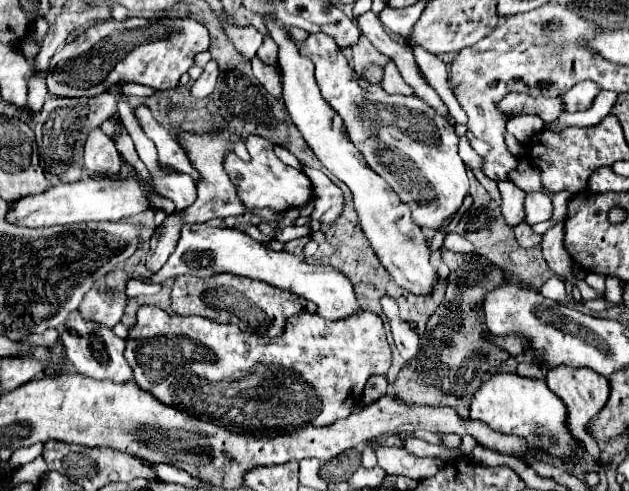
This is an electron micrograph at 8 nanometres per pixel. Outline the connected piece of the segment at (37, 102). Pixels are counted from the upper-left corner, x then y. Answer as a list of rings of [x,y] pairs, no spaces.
[[[32,75],[30,81],[28,81],[28,109],[30,113],[38,113],[44,105],[48,97],[48,89],[46,89],[46,83],[40,75]]]

